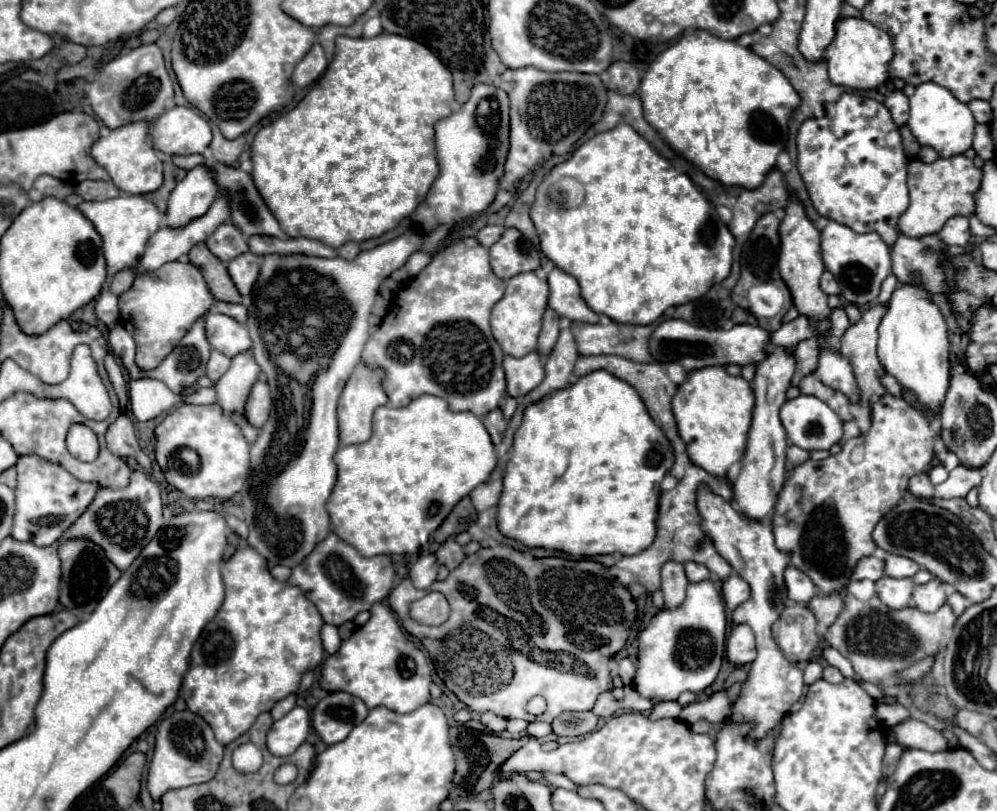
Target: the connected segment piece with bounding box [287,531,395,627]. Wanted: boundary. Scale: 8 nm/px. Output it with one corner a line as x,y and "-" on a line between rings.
333,531
321,541
313,553
293,569
287,583
297,585
307,599
317,607
323,621
329,625
343,625
353,621
357,613
369,611
375,603
383,601
393,589
395,569
387,555
363,557
355,547
341,541

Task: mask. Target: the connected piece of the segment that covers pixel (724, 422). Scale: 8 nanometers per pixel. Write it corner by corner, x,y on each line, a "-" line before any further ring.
723,367
691,371
673,397
673,415
679,435
687,445
689,459
711,475
725,477
727,469
743,457
753,405
751,385
743,377
733,377

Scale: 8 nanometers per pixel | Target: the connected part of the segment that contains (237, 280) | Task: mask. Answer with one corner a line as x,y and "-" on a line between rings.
247,251
247,253
239,255
239,257
235,257
235,259
227,265
229,275
231,275
231,279
233,279
233,283
237,285
237,289
239,289
241,295
249,295
253,283
255,283
257,277
259,277
261,261
263,261
261,255
255,255
255,253

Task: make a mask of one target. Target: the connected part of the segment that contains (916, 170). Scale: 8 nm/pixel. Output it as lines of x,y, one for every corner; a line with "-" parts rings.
955,155
949,159
939,157
935,163
923,163
917,159
909,161
909,209
899,219
899,231
907,237
919,239
931,233
939,233
947,219
953,215
971,215
975,211
975,191
981,185
981,169
973,165
965,155

